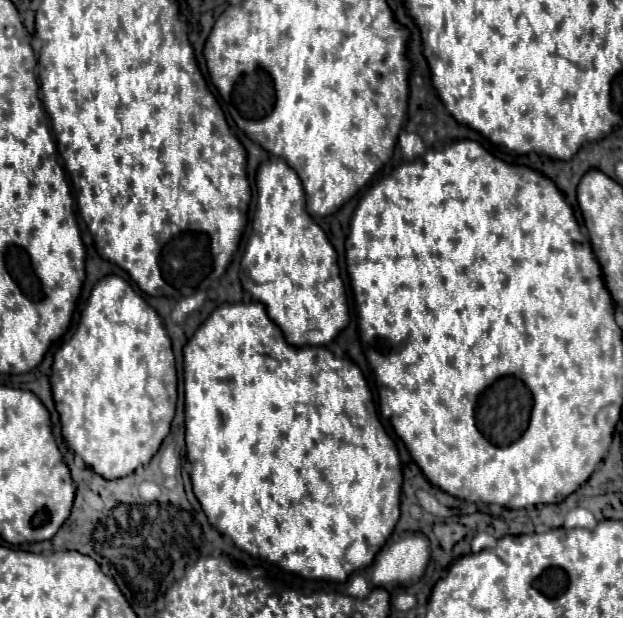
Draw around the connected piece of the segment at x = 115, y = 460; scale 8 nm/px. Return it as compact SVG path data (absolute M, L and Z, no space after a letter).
M118 275L100 279L92 289L88 305L80 315L76 333L54 355L54 373L50 383L62 421L64 441L104 479L118 479L134 473L136 467L146 465L156 455L164 437L170 433L178 401L178 377L172 341L156 309L152 309L132 289L132 285Z

